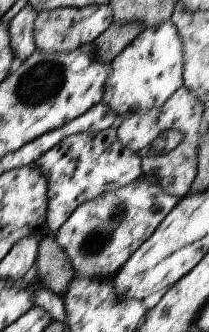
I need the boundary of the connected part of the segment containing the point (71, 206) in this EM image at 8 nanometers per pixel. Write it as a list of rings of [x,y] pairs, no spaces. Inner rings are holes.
[[[118,123],[100,133],[84,132],[65,137],[58,146],[43,153],[34,163],[45,176],[48,189],[47,227],[55,233],[85,201],[144,177],[141,157],[125,148],[116,136]]]

